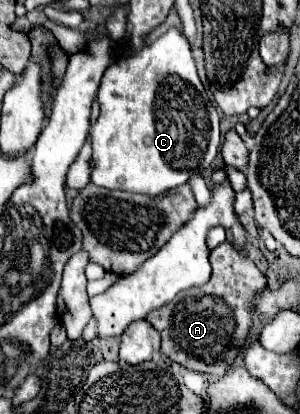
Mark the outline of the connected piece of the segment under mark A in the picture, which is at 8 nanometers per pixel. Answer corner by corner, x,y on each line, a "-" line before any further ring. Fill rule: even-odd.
224,242
210,252
210,264
212,278
204,286
180,292
176,300
164,308
152,310
146,320
160,332
162,352
170,360
186,366
188,370
220,378
234,364
240,348
244,348
250,336
252,312
248,312
248,308
252,296
260,288
266,288
266,276
230,242

